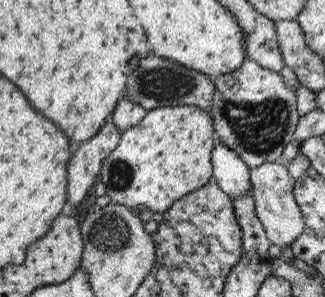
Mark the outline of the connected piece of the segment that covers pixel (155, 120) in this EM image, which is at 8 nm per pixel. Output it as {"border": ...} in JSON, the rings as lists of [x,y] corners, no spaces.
{"border":[[[193,105],[161,106],[146,111],[143,118],[121,133],[117,146],[103,159],[99,176],[111,202],[127,208],[145,206],[151,212],[165,212],[175,200],[207,184],[212,177],[211,151],[215,144],[211,117]]]}

